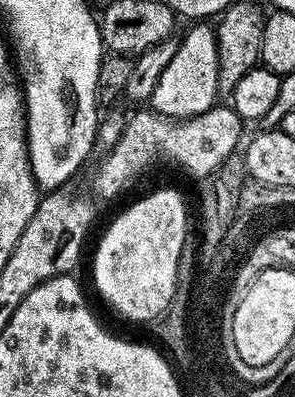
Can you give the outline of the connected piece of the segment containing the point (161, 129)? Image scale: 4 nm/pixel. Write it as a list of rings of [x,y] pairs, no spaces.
[[[217,103],[209,111],[182,119],[166,117],[164,113],[156,113],[147,107],[140,109],[143,109],[140,113],[126,118],[121,139],[117,139],[114,147],[102,154],[103,158],[91,177],[92,191],[107,201],[133,188],[135,180],[158,161],[168,161],[184,169],[194,179],[202,179],[217,171],[217,167],[221,167],[221,163],[229,159],[229,155],[236,152],[244,140],[245,123],[227,103]]]

